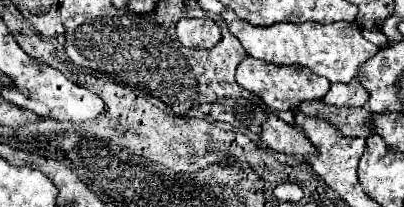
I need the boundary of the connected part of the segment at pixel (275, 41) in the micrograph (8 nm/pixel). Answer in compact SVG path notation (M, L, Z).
M234 18L232 34L242 42L246 52L254 58L260 58L270 64L300 64L310 68L314 74L328 78L330 82L350 82L358 68L368 62L380 48L370 44L362 34L358 24L346 24L346 22L334 22L334 24L272 24L272 26L250 26L246 20Z

